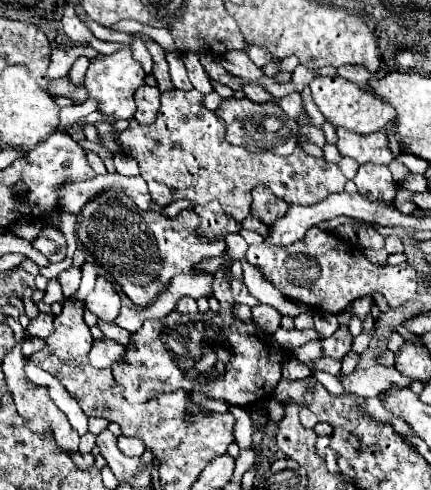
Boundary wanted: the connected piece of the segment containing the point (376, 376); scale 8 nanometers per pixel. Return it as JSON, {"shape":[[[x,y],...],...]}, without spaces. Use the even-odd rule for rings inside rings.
{"shape":[[[359,367],[351,375],[341,377],[343,387],[361,397],[377,397],[381,391],[387,391],[391,385],[409,387],[411,381],[403,377],[395,367]]]}

